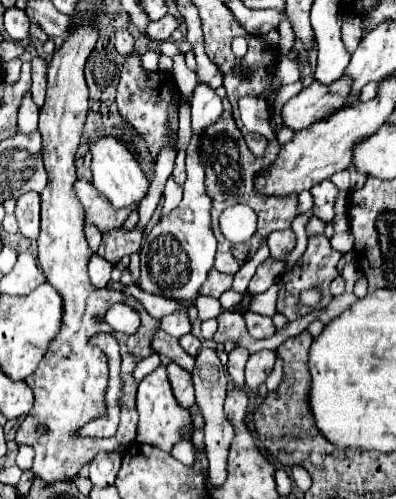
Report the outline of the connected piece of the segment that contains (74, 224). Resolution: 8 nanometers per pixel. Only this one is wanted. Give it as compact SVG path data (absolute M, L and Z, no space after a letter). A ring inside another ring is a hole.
M76 17L78 25L66 37L64 45L54 53L50 67L48 67L48 93L46 103L40 109L40 135L42 135L42 157L48 173L48 187L42 191L42 225L38 235L38 261L42 265L44 277L48 283L52 283L62 299L64 299L64 323L52 345L48 347L42 363L38 369L26 377L26 383L34 391L34 407L22 421L16 441L28 443L34 447L36 457L32 471L36 477L42 477L46 483L60 481L74 477L84 463L90 463L100 451L114 451L120 445L128 445L136 439L138 413L134 409L136 405L136 393L138 384L132 379L132 369L136 364L152 355L152 337L154 331L158 331L160 321L148 315L144 305L126 295L118 289L94 289L90 285L88 277L88 259L92 257L92 251L88 247L88 241L84 237L84 209L78 203L72 185L76 181L76 167L74 167L74 155L80 145L86 113L88 113L88 87L84 81L84 63L90 51L94 49L94 43L98 39L96 23L90 19ZM124 301L130 307L134 307L142 317L142 327L136 335L116 333L106 323L96 323L96 317L104 315L114 303ZM108 331L116 335L120 343L122 363L120 367L120 379L122 379L122 395L120 395L120 425L114 437L102 441L80 441L80 437L74 437L74 433L88 421L96 419L104 413L104 389L108 381L108 363L106 355L88 345L88 339L98 333ZM44 423L48 427L48 435L38 435L36 425Z

